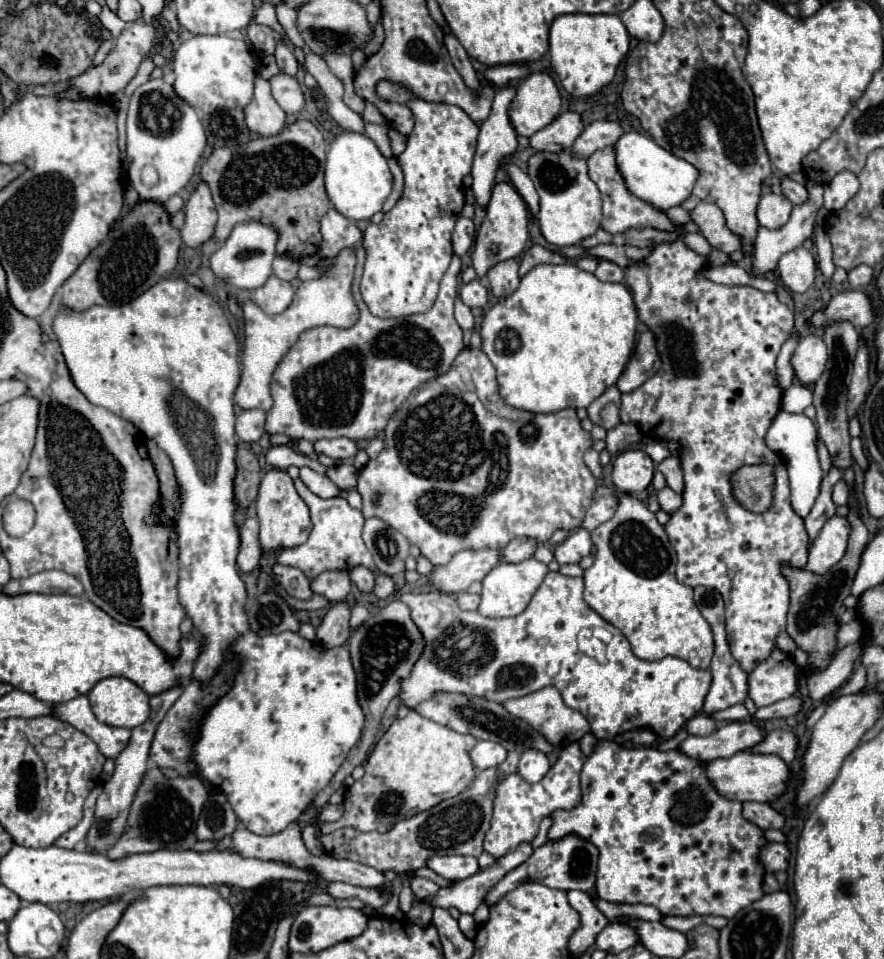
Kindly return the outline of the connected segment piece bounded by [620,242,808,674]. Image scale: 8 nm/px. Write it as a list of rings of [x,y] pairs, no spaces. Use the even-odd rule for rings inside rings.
[[[660,244],[654,246],[654,252],[646,258],[646,264],[634,264],[626,270],[626,284],[632,290],[636,308],[640,312],[640,320],[654,332],[654,330],[672,330],[674,336],[668,342],[662,342],[662,350],[658,348],[660,356],[662,356],[662,368],[648,378],[642,386],[638,386],[632,392],[622,394],[622,410],[620,410],[620,418],[622,422],[636,422],[640,424],[640,430],[644,436],[650,438],[668,438],[668,440],[678,440],[682,446],[682,454],[680,454],[680,462],[682,462],[682,472],[684,472],[684,482],[686,488],[682,492],[684,504],[682,508],[670,516],[670,522],[664,526],[670,538],[670,544],[676,548],[678,554],[678,582],[686,584],[686,586],[710,586],[714,590],[718,590],[726,602],[726,634],[728,634],[728,646],[732,656],[736,658],[736,662],[742,666],[744,672],[752,672],[760,662],[764,662],[774,650],[776,650],[776,638],[780,632],[786,630],[786,614],[788,614],[788,604],[790,604],[790,592],[788,592],[788,582],[786,578],[782,578],[780,574],[780,564],[788,562],[792,566],[804,566],[806,558],[808,558],[808,534],[804,530],[804,522],[802,518],[798,518],[790,506],[790,490],[788,490],[788,476],[786,476],[786,468],[780,464],[778,456],[764,444],[764,434],[770,426],[770,422],[774,420],[774,416],[780,410],[780,400],[782,400],[782,390],[778,386],[774,386],[774,362],[776,356],[780,352],[780,346],[786,342],[792,326],[794,326],[794,312],[782,304],[774,292],[760,292],[756,288],[750,286],[722,286],[722,284],[714,284],[702,276],[698,276],[698,270],[704,268],[706,258],[692,252],[692,268],[690,268],[690,294],[688,298],[692,300],[690,304],[684,302],[684,282],[688,284],[688,272],[684,274],[684,258],[682,258],[682,246],[674,246],[672,244]],[[758,462],[770,462],[776,464],[776,490],[774,490],[774,506],[764,512],[764,514],[752,514],[748,510],[744,510],[742,506],[738,506],[732,498],[732,490],[730,490],[730,472],[734,472],[736,468],[740,468],[742,464],[758,464]]]

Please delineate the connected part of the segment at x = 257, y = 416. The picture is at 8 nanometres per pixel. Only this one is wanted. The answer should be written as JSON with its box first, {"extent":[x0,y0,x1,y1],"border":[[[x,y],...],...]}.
{"extent":[236,410,264,444],"border":[[[244,410],[236,416],[236,436],[240,442],[250,444],[264,434],[264,410]]]}

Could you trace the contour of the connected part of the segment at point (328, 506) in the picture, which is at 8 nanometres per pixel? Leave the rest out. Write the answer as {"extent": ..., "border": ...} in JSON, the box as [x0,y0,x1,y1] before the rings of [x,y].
{"extent":[276,480,376,578],"border":[[[296,480],[296,490],[302,496],[302,500],[308,504],[308,508],[312,512],[316,512],[316,520],[312,522],[314,528],[310,532],[310,538],[296,546],[296,548],[288,548],[288,550],[278,550],[276,552],[276,560],[278,564],[286,564],[286,566],[296,566],[300,568],[308,578],[314,578],[326,570],[352,570],[356,566],[366,566],[372,572],[376,572],[374,566],[374,558],[368,552],[364,540],[362,540],[362,524],[364,524],[364,516],[360,510],[352,508],[346,498],[336,496],[336,498],[320,498],[314,492],[308,490],[308,486],[302,480]]]}

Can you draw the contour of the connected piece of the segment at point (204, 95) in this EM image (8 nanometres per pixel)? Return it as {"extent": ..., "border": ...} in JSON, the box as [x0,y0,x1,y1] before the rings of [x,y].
{"extent":[174,36,260,112],"border":[[[192,36],[174,54],[174,90],[190,106],[202,112],[218,108],[244,108],[252,98],[254,78],[260,74],[260,56],[246,38],[230,36]]]}

